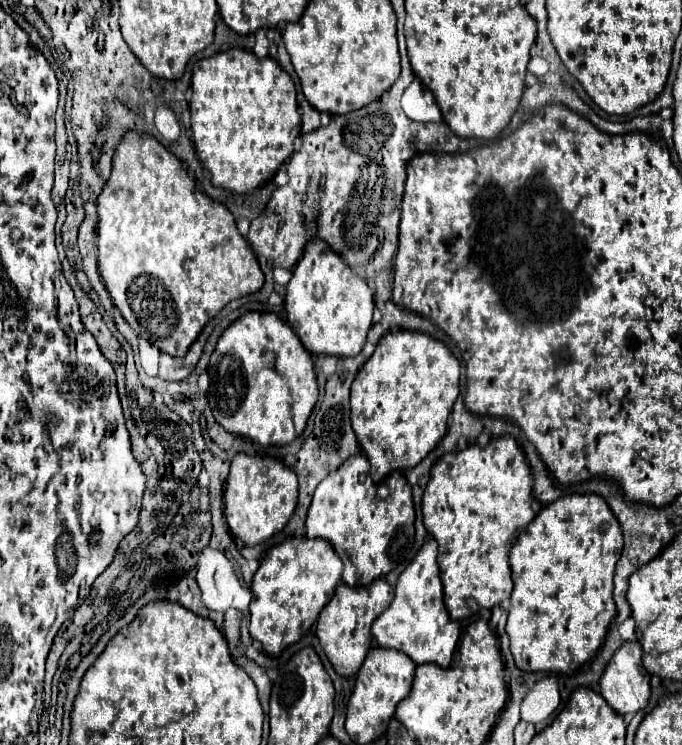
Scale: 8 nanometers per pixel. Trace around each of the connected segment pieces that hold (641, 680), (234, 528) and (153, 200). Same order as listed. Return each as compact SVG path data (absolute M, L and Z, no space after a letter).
M624 643L610 659L610 663L606 665L602 677L600 677L600 695L608 701L608 705L624 715L624 717L632 717L636 715L640 709L644 709L648 705L648 687L650 687L650 677L642 665L642 647L640 643Z
M246 453L236 455L224 491L224 515L234 537L238 537L244 545L264 543L284 529L296 509L296 503L298 481L292 469L270 457L250 457Z
M130 133L130 135L124 137L124 143L120 143L120 147L114 155L114 169L112 169L110 179L108 179L108 185L104 187L104 191L98 197L98 215L100 215L100 223L98 223L98 251L100 251L98 267L100 267L100 275L104 277L104 285L110 293L110 297L112 297L112 303L122 311L128 325L142 339L150 341L152 345L156 345L160 351L166 351L168 355L184 357L186 351L190 349L190 345L198 339L204 325L208 321L212 321L222 311L222 307L226 303L230 303L232 299L238 299L242 295L256 293L264 285L264 273L258 265L258 259L256 259L252 247L248 245L248 241L238 233L232 213L222 203L218 203L218 201L210 199L208 195L200 193L196 189L194 179L186 173L182 163L162 143L158 143L154 137L146 139L146 135L138 135L138 133Z

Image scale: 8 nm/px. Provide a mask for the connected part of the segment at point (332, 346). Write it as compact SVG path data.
M310 241L306 245L304 257L294 267L294 275L286 287L288 325L312 355L354 357L362 351L372 325L372 289L366 279L354 277L352 269L324 241Z

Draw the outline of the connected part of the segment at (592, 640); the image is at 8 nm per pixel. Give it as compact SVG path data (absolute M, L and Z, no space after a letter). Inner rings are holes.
M566 495L546 505L528 525L528 533L520 533L510 549L510 567L514 591L510 597L510 613L506 633L516 667L522 671L566 673L596 657L604 643L608 627L616 615L612 599L614 565L624 547L622 529L600 495Z

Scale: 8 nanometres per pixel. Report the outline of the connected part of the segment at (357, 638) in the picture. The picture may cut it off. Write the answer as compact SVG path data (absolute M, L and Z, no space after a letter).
M376 579L368 589L348 587L344 583L338 585L334 597L322 609L318 623L316 623L316 635L320 639L320 645L324 647L324 653L328 655L338 675L352 677L362 667L366 653L372 647L370 627L374 619L388 609L388 605L392 603L392 597L394 597L392 587L384 579Z

